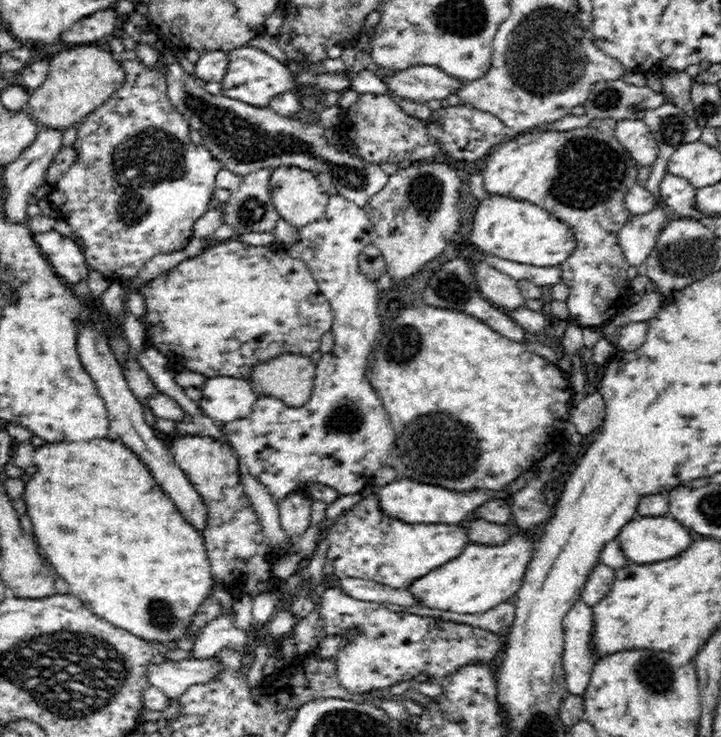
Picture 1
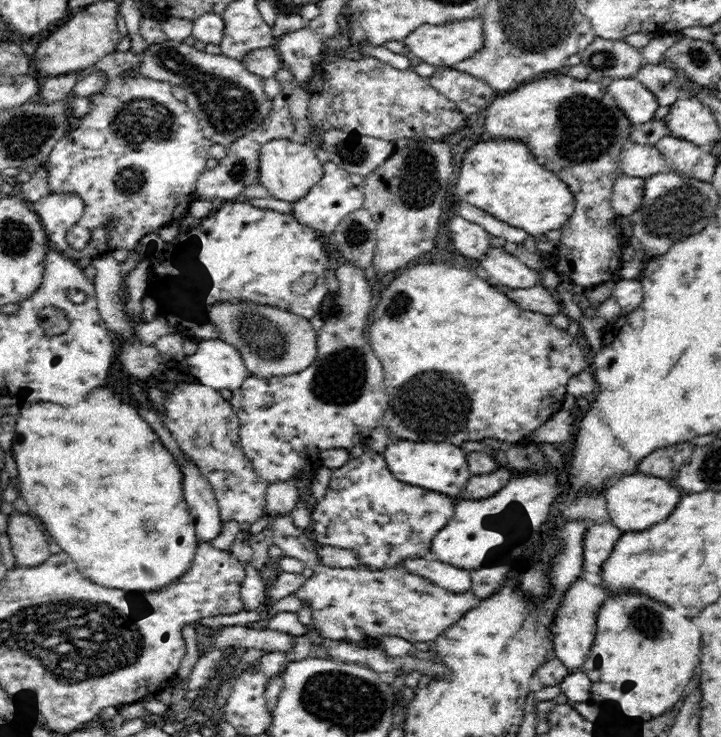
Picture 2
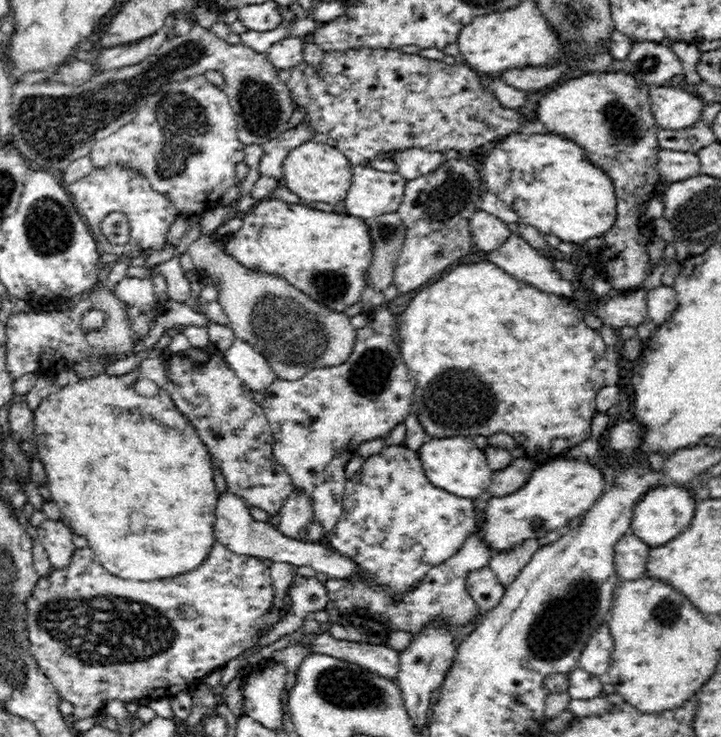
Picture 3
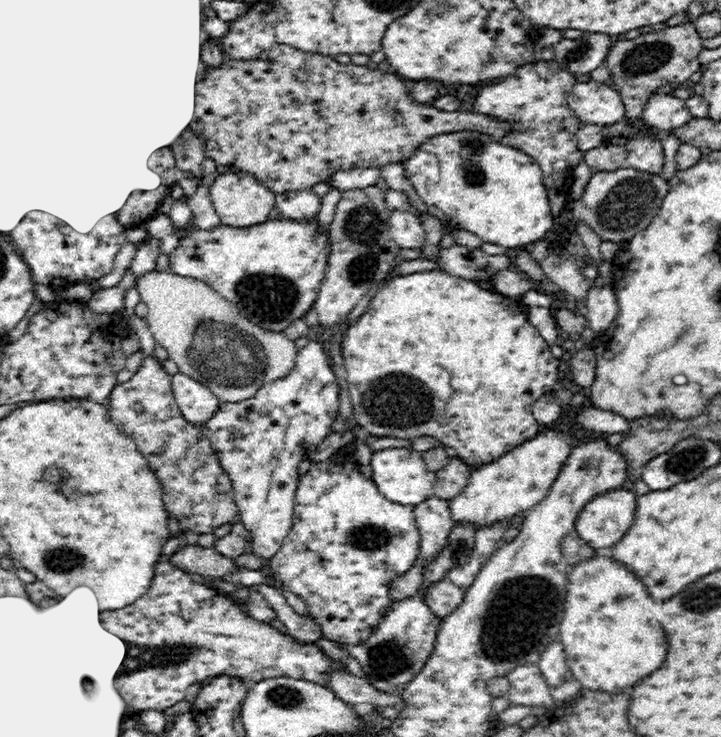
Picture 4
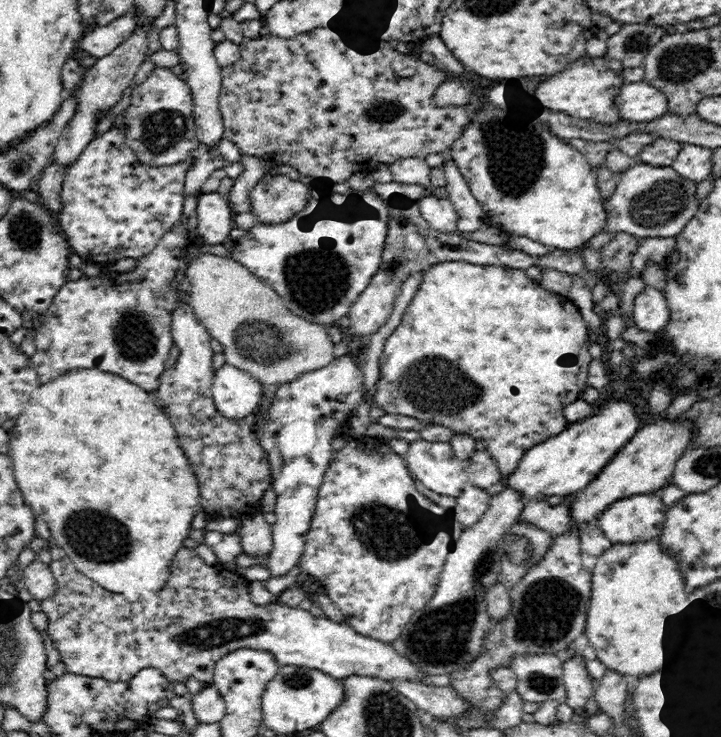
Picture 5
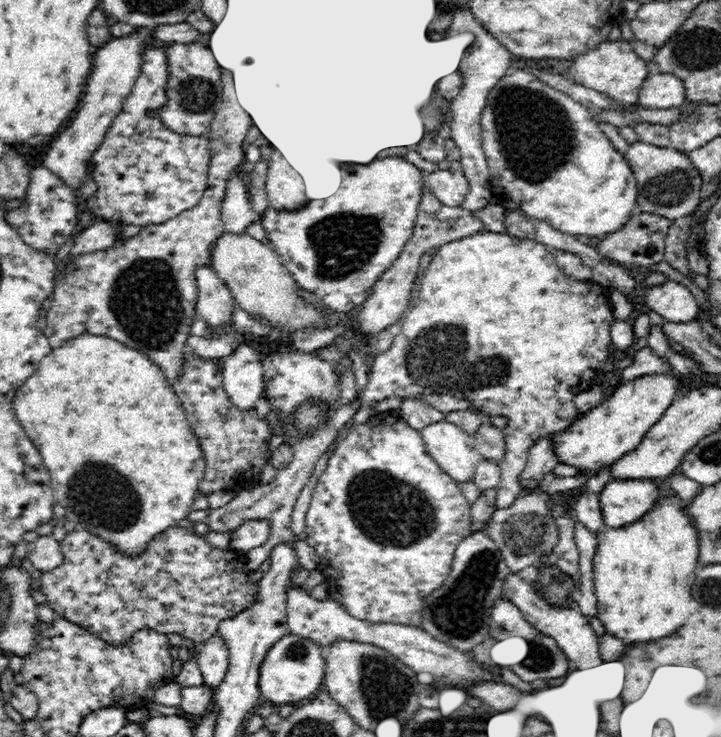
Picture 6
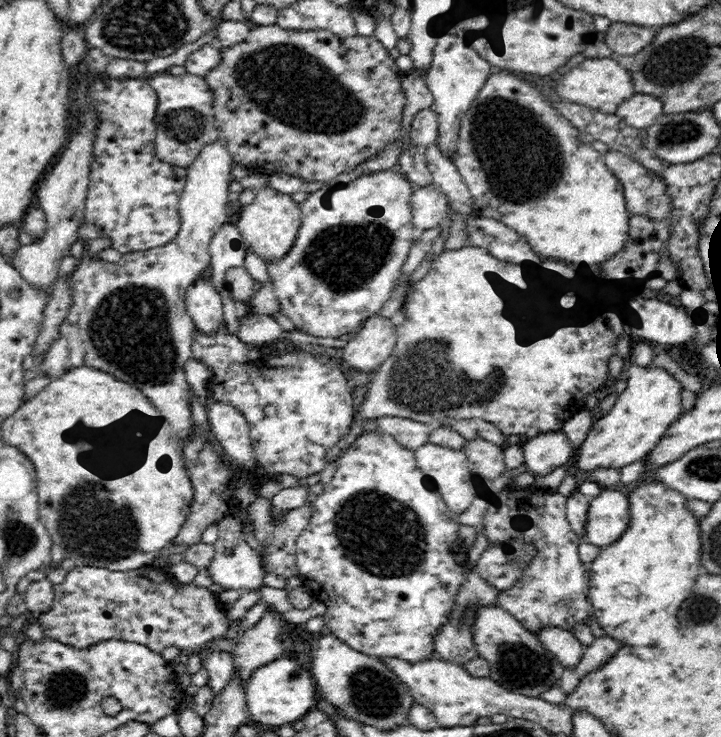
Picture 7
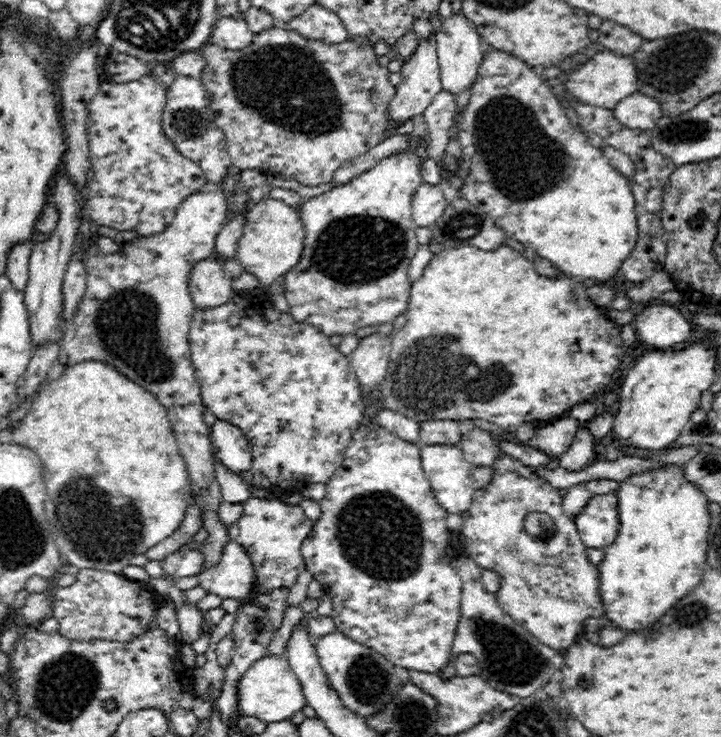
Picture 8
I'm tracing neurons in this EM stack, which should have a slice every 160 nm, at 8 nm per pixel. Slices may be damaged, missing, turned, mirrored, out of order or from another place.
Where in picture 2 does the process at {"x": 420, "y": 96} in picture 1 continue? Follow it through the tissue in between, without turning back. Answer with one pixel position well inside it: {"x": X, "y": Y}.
{"x": 443, "y": 46}

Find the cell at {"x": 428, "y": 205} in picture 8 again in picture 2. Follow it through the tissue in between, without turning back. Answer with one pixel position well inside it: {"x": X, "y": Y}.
{"x": 467, "y": 238}

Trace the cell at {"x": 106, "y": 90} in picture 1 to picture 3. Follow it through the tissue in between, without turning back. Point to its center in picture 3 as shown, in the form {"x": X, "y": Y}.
{"x": 143, "y": 17}

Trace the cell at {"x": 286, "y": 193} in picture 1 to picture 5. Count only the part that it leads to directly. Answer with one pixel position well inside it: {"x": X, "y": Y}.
{"x": 276, "y": 199}

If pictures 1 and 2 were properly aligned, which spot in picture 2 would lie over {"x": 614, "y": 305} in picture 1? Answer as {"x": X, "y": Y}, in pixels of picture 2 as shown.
{"x": 606, "y": 264}

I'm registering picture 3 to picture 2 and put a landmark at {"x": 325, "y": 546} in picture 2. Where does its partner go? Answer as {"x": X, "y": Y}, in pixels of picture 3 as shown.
{"x": 348, "y": 543}

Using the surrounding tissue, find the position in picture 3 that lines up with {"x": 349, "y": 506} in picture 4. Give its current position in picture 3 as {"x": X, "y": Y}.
{"x": 404, "y": 495}

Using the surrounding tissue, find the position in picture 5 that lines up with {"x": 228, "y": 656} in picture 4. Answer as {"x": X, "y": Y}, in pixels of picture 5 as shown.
{"x": 254, "y": 641}

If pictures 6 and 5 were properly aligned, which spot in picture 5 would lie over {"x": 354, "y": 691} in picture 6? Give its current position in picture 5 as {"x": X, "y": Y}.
{"x": 353, "y": 716}

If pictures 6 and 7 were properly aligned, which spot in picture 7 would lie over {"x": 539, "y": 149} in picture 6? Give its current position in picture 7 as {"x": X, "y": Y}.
{"x": 520, "y": 168}

